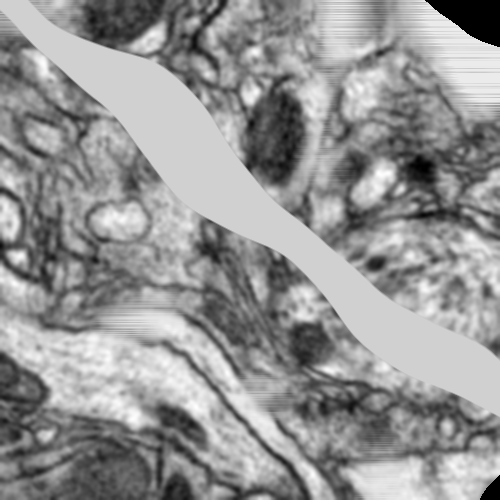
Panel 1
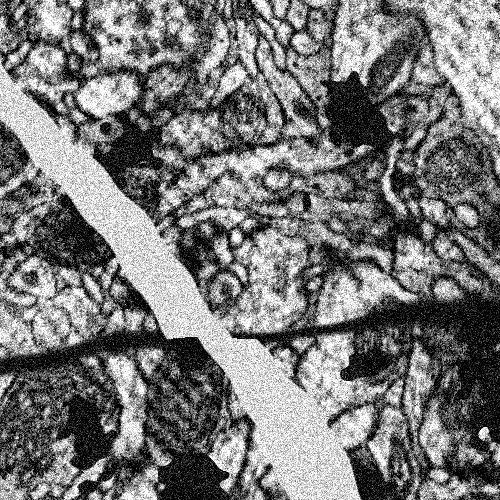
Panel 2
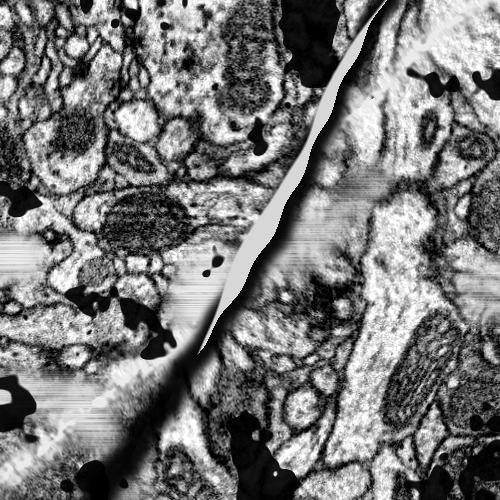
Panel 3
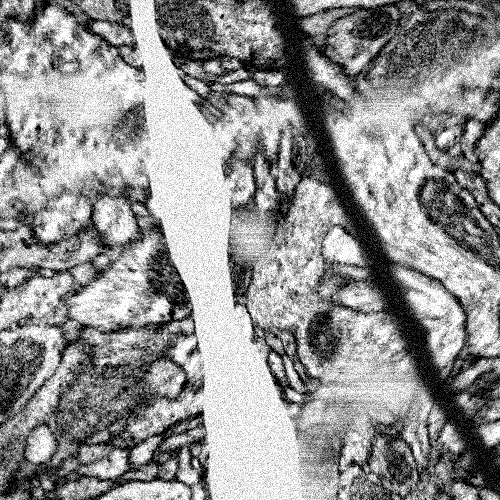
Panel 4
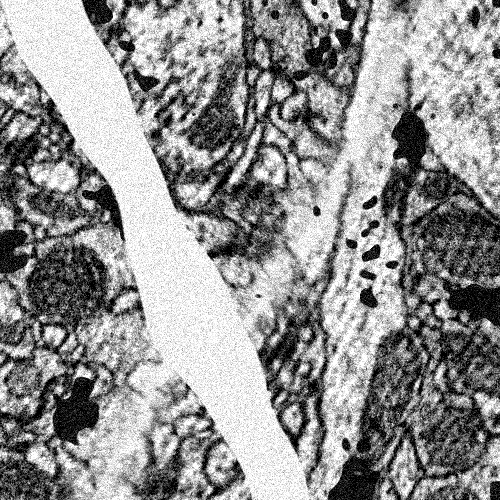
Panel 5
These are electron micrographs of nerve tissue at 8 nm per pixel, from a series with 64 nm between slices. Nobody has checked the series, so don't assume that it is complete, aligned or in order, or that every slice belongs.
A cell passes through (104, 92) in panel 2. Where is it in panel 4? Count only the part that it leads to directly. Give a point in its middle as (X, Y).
(57, 223)

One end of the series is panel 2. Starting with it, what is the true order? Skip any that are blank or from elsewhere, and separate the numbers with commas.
2, 3, 5, 1, 4

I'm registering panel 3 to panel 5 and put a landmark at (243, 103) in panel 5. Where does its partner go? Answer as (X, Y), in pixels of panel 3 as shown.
(273, 71)

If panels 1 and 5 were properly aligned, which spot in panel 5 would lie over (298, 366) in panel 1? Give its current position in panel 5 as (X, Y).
(249, 139)

